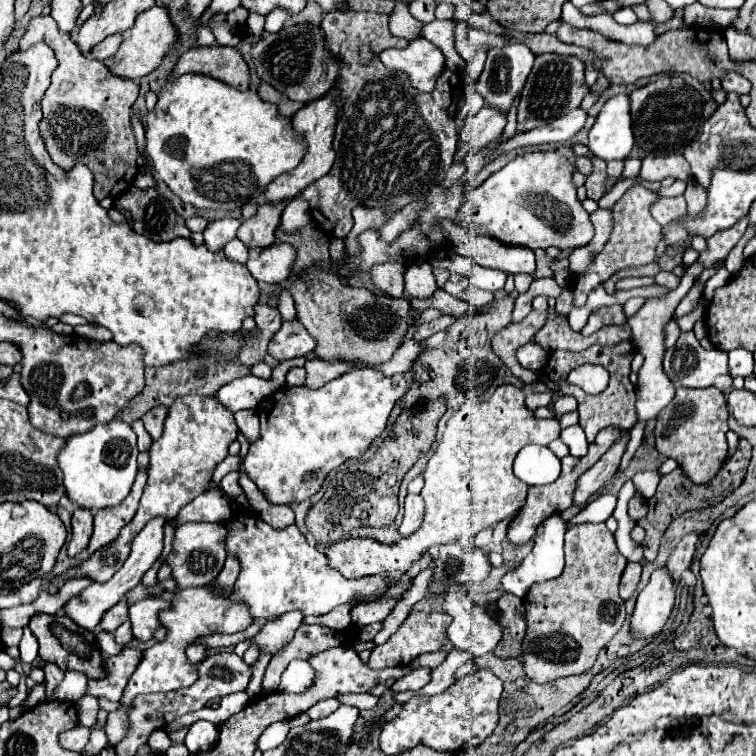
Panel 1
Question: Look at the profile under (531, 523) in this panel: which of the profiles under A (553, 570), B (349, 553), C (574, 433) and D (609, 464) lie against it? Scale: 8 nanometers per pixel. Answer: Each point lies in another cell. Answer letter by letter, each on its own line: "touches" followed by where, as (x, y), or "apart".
A: touches (544, 520)
B: touches (524, 502)
C: touches (580, 456)
D: touches (593, 464)

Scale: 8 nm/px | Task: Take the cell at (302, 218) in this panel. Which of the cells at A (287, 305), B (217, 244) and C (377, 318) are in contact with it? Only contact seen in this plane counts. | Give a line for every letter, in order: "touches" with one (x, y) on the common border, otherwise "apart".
A: apart
B: apart
C: touches (294, 232)

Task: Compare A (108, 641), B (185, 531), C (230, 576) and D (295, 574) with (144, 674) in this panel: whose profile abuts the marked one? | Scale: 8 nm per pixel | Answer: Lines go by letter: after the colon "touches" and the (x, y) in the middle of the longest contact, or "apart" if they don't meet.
A: apart
B: touches (191, 586)
C: touches (220, 590)
D: touches (240, 603)

